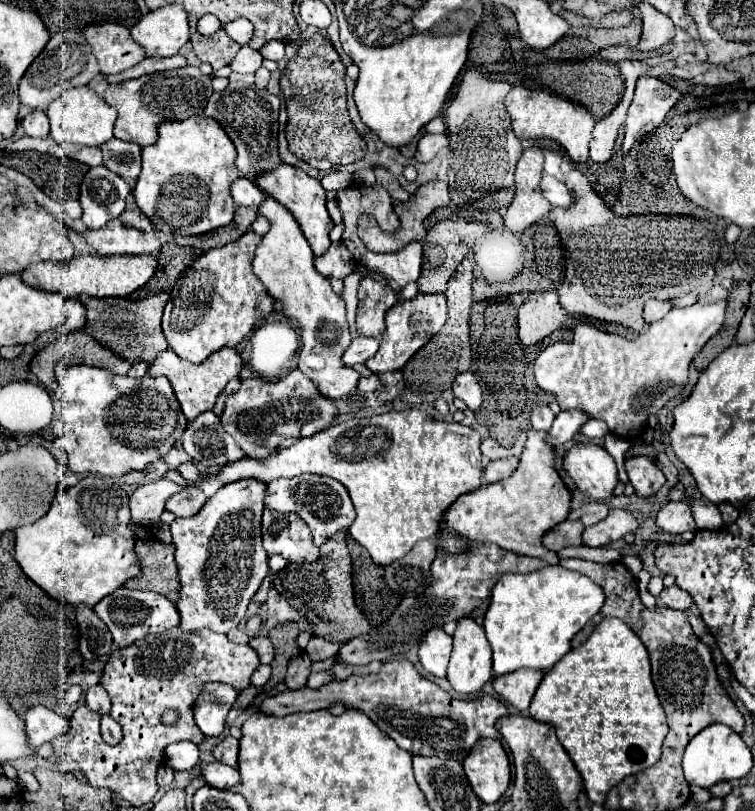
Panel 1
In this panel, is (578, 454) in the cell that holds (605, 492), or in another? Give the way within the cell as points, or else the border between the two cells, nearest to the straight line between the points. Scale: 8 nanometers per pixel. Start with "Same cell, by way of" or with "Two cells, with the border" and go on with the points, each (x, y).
Same cell, by way of (600, 488), (590, 475)

